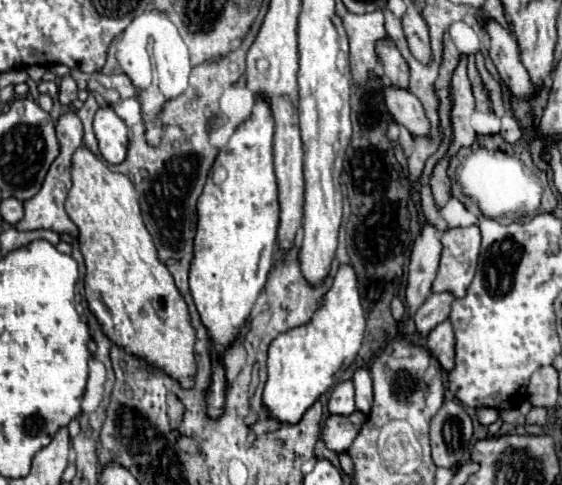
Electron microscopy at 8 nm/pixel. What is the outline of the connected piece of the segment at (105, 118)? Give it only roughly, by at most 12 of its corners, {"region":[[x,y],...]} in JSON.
{"region":[[110,105],[94,117],[102,157],[122,163],[128,151],[128,127]]}

